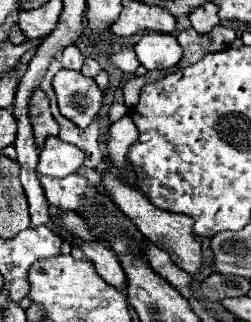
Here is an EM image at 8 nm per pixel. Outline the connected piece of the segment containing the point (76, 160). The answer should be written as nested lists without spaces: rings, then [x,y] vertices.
[[[52,136],[52,138],[46,138],[46,144],[40,152],[40,162],[38,162],[36,172],[46,174],[46,176],[64,178],[76,172],[82,164],[84,164],[84,154],[80,148],[66,144],[60,138]]]

